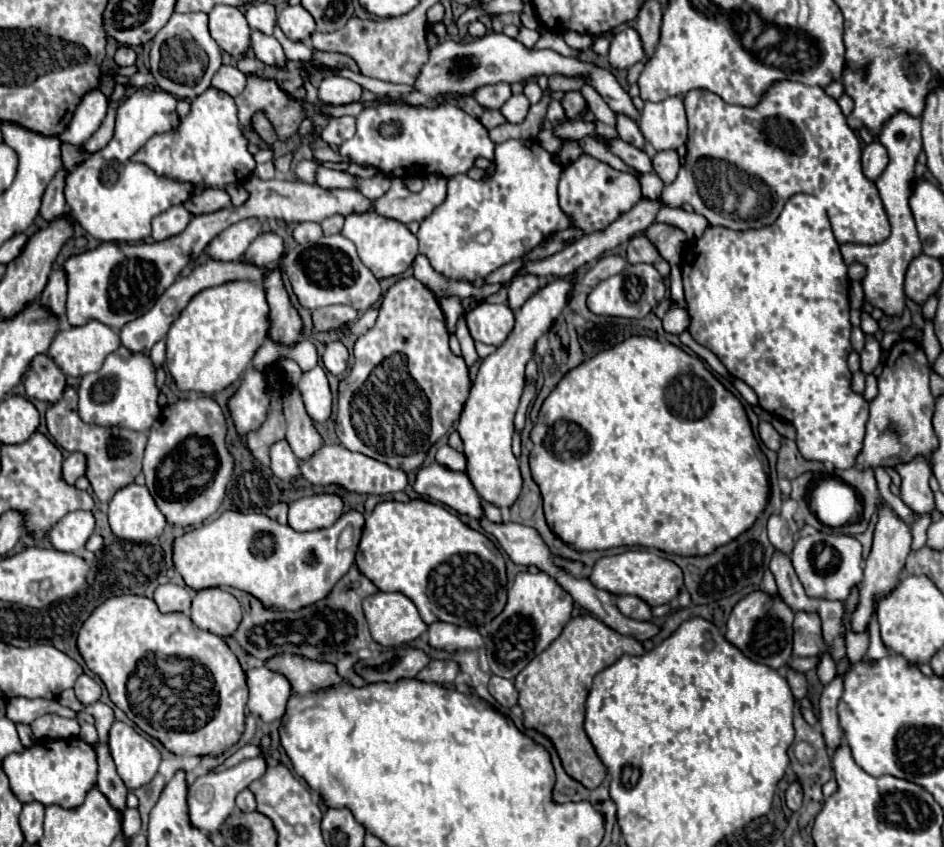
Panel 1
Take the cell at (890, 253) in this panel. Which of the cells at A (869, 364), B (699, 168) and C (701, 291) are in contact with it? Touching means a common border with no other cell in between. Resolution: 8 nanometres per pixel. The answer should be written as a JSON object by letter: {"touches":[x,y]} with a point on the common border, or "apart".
{"A":"apart","B":{"touches":[888,223]},"C":{"touches":[841,255]}}

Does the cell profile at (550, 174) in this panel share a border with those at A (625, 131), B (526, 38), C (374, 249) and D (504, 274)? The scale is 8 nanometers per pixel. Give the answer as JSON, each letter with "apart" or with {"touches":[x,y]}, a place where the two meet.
{"A":"apart","B":"apart","C":{"touches":[418,243]},"D":{"touches":[503,265]}}

